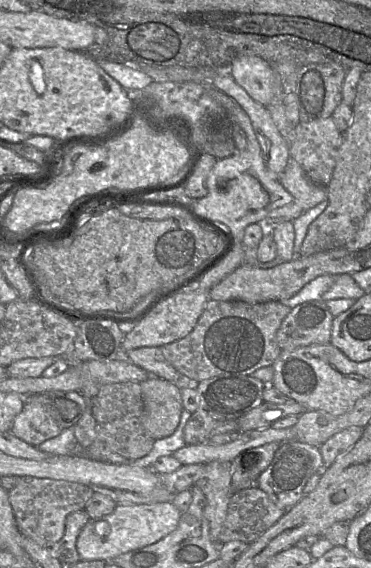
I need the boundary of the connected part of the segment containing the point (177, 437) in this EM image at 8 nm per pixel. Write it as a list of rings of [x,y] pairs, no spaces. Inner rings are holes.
[[[183,409],[181,419],[175,432],[166,438],[154,441],[154,445],[150,453],[140,459],[129,461],[131,465],[143,468],[151,468],[153,463],[162,456],[173,456],[180,448],[186,445],[184,440],[184,428],[191,417],[191,413]]]

